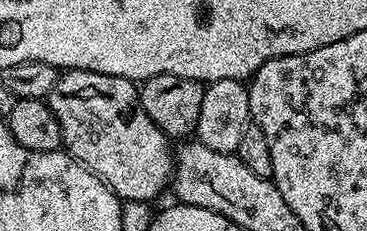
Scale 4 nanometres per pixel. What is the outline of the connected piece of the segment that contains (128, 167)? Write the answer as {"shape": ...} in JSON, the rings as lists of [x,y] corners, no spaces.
{"shape":[[[69,69],[61,72],[59,80],[54,85],[54,91],[50,91],[50,95],[46,98],[50,111],[54,111],[54,119],[58,119],[58,127],[64,136],[62,145],[69,155],[75,161],[80,161],[84,166],[94,175],[98,175],[98,179],[102,179],[112,190],[115,191],[117,197],[121,202],[125,201],[147,201],[149,203],[155,202],[155,197],[169,188],[170,182],[173,180],[174,168],[174,149],[170,147],[170,139],[167,135],[157,127],[154,119],[150,119],[150,115],[146,115],[146,111],[142,111],[142,103],[140,102],[140,90],[137,82],[127,81],[121,77],[114,75],[102,75],[94,71],[86,71],[85,69]]]}

